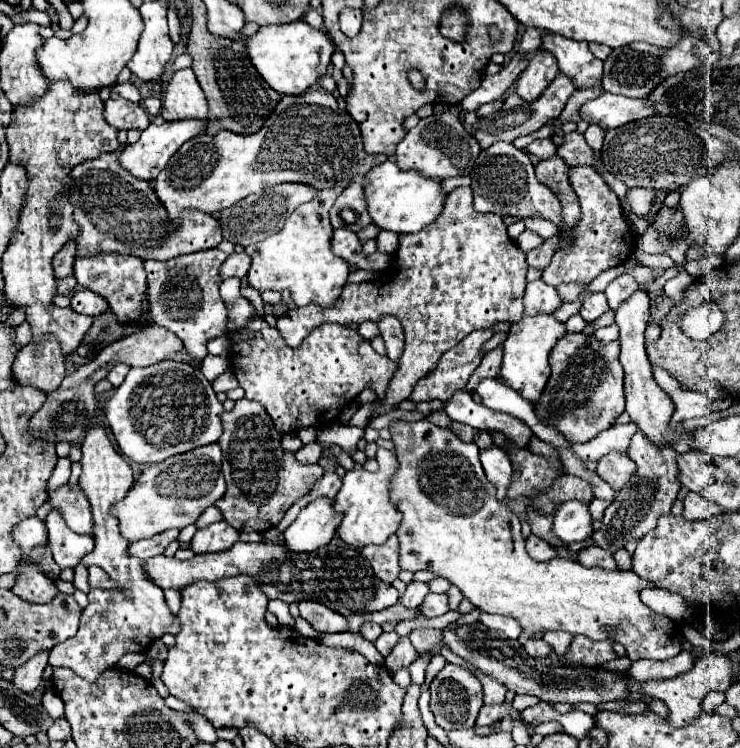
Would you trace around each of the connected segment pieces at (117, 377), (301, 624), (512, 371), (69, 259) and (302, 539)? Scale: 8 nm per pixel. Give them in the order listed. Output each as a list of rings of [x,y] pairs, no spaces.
[[[118,363],[118,365],[114,365],[114,367],[110,369],[110,373],[108,373],[108,377],[106,377],[106,379],[108,379],[114,387],[118,387],[118,385],[122,385],[124,377],[128,375],[128,371],[130,371],[130,367],[128,367],[128,365]]]
[[[298,617],[296,619],[296,625],[294,625],[294,629],[300,633],[300,635],[306,635],[306,637],[312,637],[312,639],[316,639],[318,635],[322,635],[322,633],[318,633],[306,619],[302,619],[302,617]]]
[[[536,313],[530,317],[524,317],[518,325],[514,325],[502,343],[504,347],[504,359],[502,359],[502,375],[508,387],[518,391],[524,399],[534,403],[538,395],[542,393],[542,387],[546,385],[546,379],[550,377],[550,365],[548,365],[548,353],[556,345],[558,339],[566,335],[566,325],[560,323],[552,313]]]
[[[68,241],[52,259],[54,275],[56,277],[68,277],[72,275],[72,265],[74,265],[74,243]]]
[[[318,497],[308,503],[296,521],[284,531],[288,551],[310,553],[322,545],[328,545],[336,535],[342,513],[334,509],[334,501],[328,497]]]

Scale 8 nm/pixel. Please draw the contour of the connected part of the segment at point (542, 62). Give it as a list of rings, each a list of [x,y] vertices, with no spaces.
[[[540,49],[530,59],[528,67],[520,73],[520,77],[516,81],[516,93],[524,101],[538,99],[538,95],[546,89],[546,85],[554,79],[556,73],[558,73],[558,63],[556,63],[554,55]]]

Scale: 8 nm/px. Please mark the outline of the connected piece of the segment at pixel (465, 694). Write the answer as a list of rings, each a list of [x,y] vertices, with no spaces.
[[[446,663],[446,667],[432,679],[430,693],[432,693],[430,709],[436,717],[436,723],[442,729],[450,731],[450,729],[470,729],[470,727],[474,727],[476,715],[478,715],[478,711],[484,703],[482,703],[482,685],[470,669]]]

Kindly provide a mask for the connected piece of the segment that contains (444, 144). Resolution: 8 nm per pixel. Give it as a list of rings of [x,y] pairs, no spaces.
[[[458,105],[448,107],[442,113],[430,115],[426,119],[420,119],[420,123],[410,129],[404,139],[396,147],[396,163],[406,169],[422,171],[426,177],[434,179],[448,179],[454,175],[468,175],[474,167],[476,157],[480,155],[478,141],[464,129],[460,121],[462,109]]]

